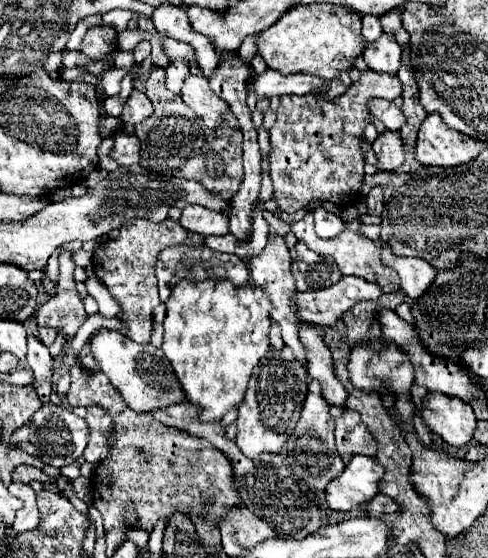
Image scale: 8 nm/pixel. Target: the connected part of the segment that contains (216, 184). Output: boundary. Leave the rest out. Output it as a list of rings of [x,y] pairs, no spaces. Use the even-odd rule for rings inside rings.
[[[154,67],[146,78],[144,93],[154,105],[154,115],[136,125],[136,135],[142,141],[140,165],[164,177],[194,179],[206,191],[212,191],[212,195],[220,195],[224,201],[230,201],[244,179],[243,135],[240,129],[230,127],[228,123],[220,123],[216,131],[204,127],[196,113],[182,103],[180,95],[166,89],[164,80],[166,71],[161,67]]]

